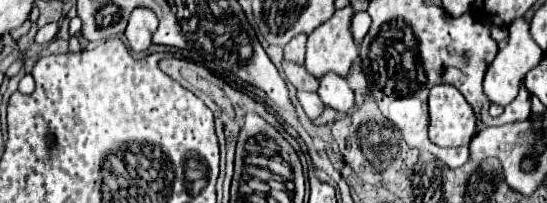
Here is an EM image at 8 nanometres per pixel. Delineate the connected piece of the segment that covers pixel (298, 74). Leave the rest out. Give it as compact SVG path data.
M282 61L282 69L288 77L288 81L298 89L298 91L316 91L318 89L318 79L312 77L304 65L296 65L292 61Z

